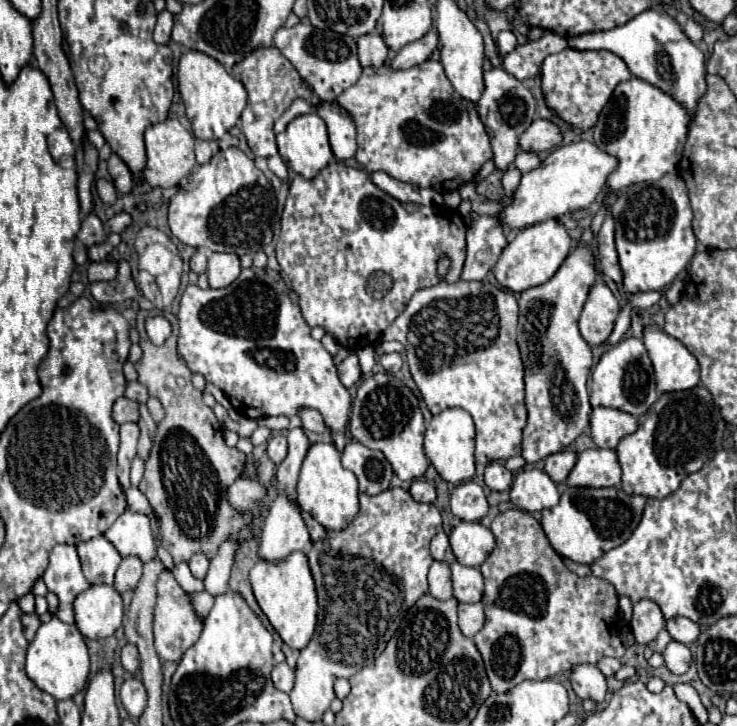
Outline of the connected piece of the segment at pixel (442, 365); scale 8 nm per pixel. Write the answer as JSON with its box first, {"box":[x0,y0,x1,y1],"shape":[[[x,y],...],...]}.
{"box":[383,280,527,464],"shape":[[[485,280],[481,282],[439,282],[437,286],[419,290],[397,320],[383,332],[383,340],[399,340],[407,350],[407,364],[411,376],[423,396],[431,414],[445,408],[467,410],[477,426],[475,462],[489,464],[493,460],[507,460],[521,454],[521,432],[527,424],[523,362],[517,340],[517,298]]]}

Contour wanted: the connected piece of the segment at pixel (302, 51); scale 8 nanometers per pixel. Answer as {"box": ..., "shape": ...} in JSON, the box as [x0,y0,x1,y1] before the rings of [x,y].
{"box":[273,22,361,102],"shape":[[[299,22],[293,28],[279,28],[273,38],[273,44],[293,64],[293,68],[301,74],[301,78],[315,90],[315,94],[325,102],[333,102],[343,90],[353,86],[361,76],[355,38],[347,34],[337,34],[333,30],[317,30],[307,22]]]}

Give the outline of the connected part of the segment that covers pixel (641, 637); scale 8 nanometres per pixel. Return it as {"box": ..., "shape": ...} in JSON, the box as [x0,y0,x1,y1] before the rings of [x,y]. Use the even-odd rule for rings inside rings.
{"box":[631,598,665,644],"shape":[[[643,598],[639,602],[633,602],[631,630],[635,634],[637,644],[651,644],[663,626],[665,618],[661,614],[661,608],[653,600]]]}

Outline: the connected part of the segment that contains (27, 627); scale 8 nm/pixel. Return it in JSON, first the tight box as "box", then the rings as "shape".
{"box":[21,614,41,642],"shape":[[[23,614],[23,616],[21,616],[21,622],[23,622],[25,638],[31,642],[31,640],[33,640],[33,636],[35,636],[35,632],[37,632],[37,628],[41,626],[39,616],[37,616],[37,614]]]}

